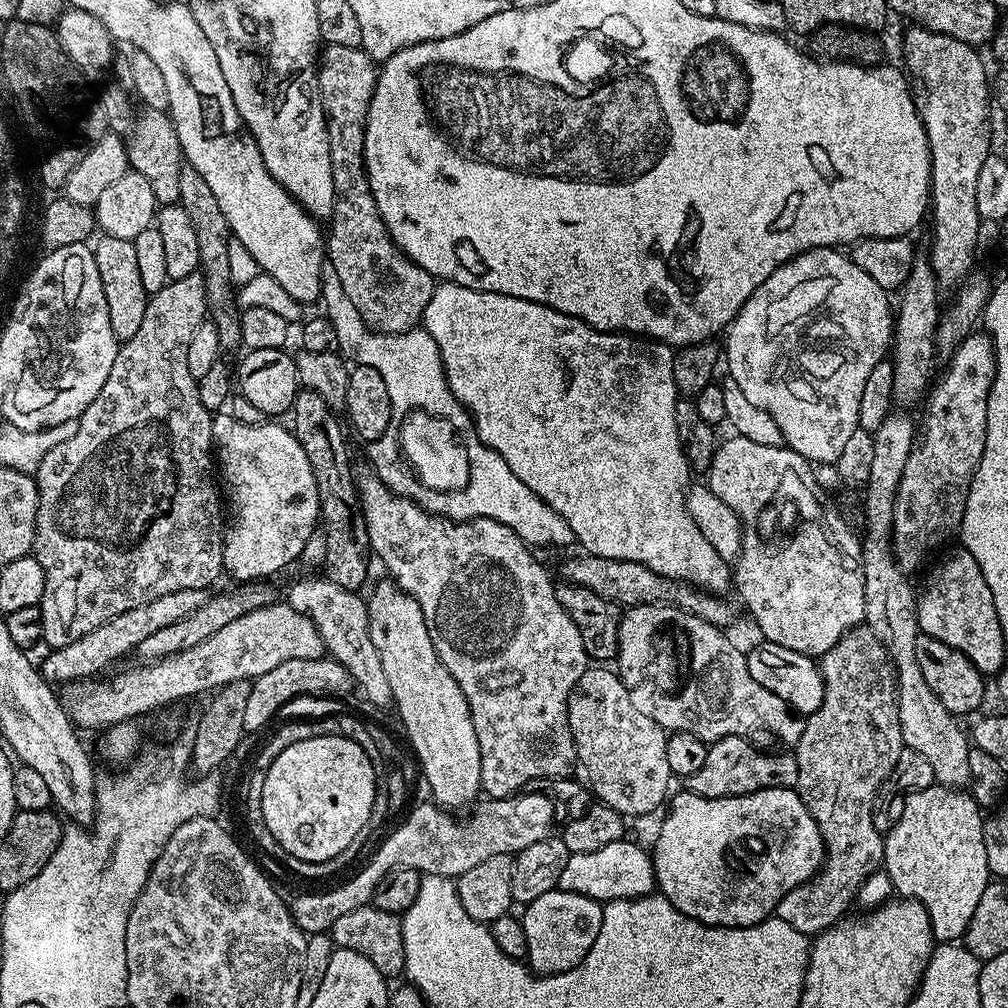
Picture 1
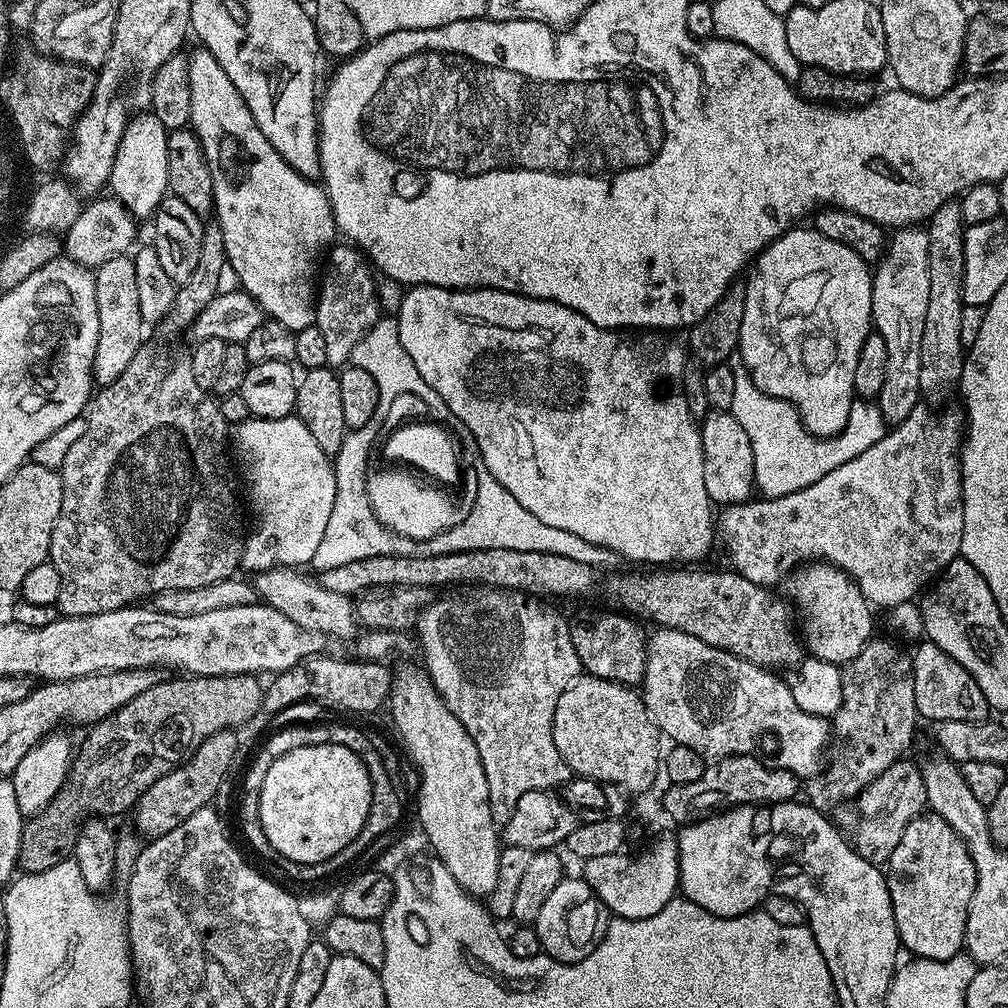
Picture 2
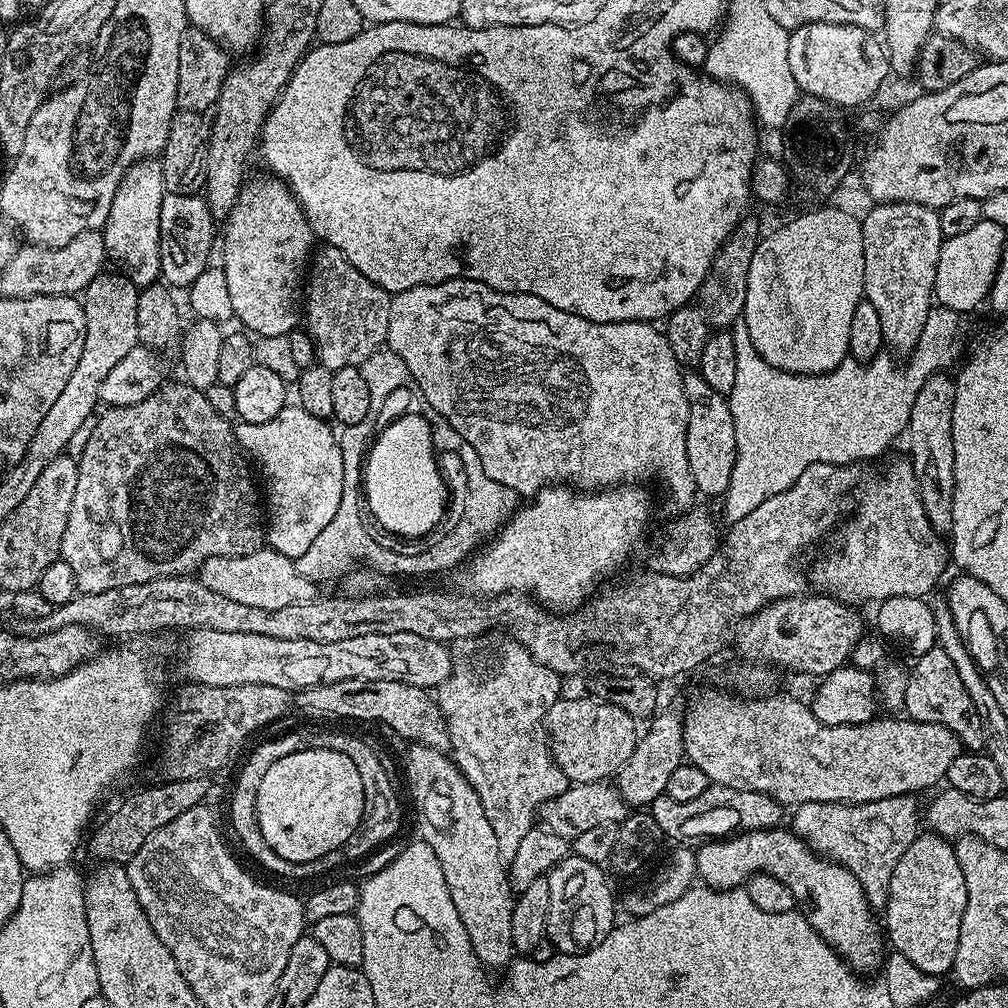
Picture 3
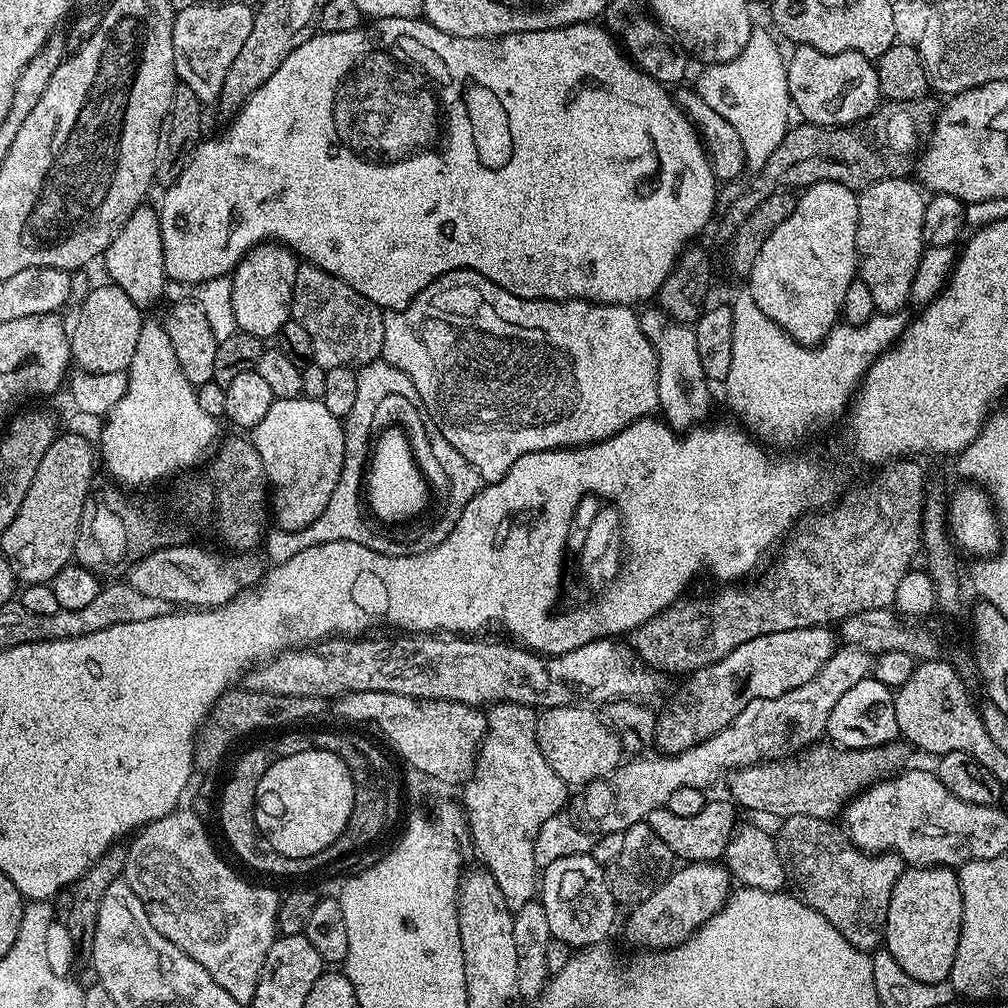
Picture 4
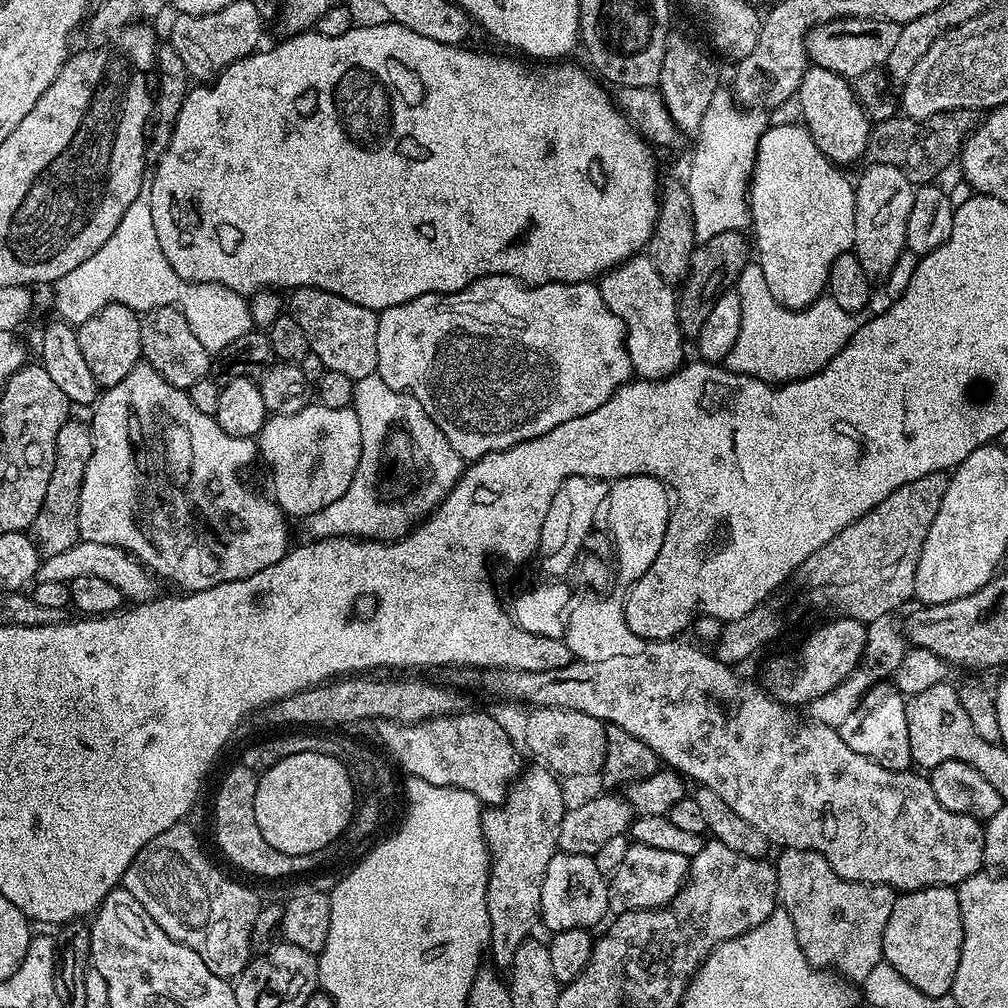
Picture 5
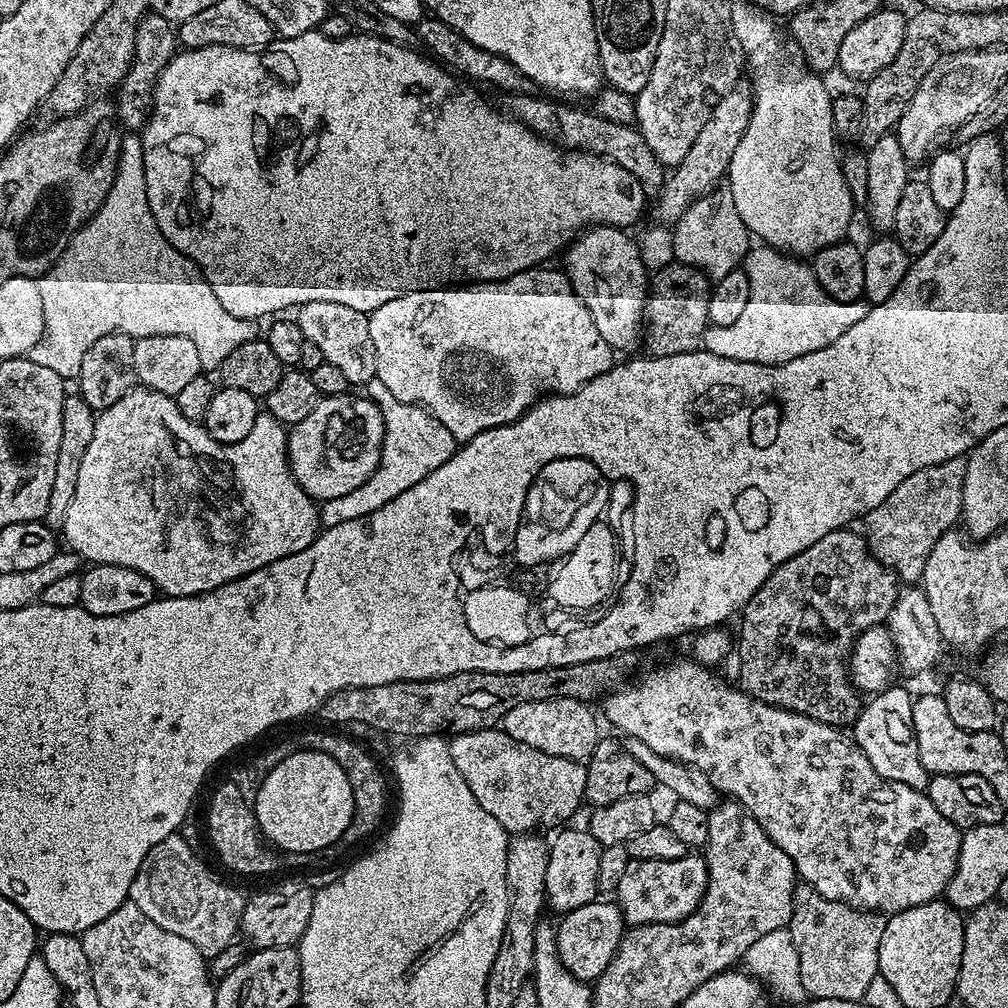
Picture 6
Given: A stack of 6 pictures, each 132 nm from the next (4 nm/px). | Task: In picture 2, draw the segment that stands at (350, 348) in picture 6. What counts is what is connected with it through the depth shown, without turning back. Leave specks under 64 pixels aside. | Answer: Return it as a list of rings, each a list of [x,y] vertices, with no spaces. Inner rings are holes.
[[[337,243],[329,247],[326,253],[326,263],[322,268],[322,279],[319,281],[316,297],[315,325],[322,332],[323,341],[326,342],[326,358],[329,365],[347,365],[351,361],[354,346],[376,325],[376,321],[381,319],[378,282],[376,278],[372,278],[371,271],[373,272],[373,269],[369,261],[360,249],[351,243]]]

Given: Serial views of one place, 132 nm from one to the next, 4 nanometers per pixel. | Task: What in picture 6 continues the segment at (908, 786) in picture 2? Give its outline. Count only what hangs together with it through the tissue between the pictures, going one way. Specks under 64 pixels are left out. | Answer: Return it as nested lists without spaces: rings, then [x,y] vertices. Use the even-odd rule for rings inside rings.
[[[797,887],[790,931],[798,950],[800,984],[805,993],[817,1000],[863,1001],[878,980],[878,946],[884,922],[879,911],[828,900],[810,887]]]

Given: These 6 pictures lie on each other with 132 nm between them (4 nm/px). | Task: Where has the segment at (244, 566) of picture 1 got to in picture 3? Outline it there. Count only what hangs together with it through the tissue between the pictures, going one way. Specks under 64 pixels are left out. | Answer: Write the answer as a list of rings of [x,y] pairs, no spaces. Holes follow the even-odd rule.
[[[285,406],[270,422],[235,425],[236,440],[258,469],[262,481],[267,547],[294,561],[306,554],[318,534],[334,522],[342,502],[344,459],[337,433],[332,433],[331,427],[328,420],[319,420],[299,406]]]

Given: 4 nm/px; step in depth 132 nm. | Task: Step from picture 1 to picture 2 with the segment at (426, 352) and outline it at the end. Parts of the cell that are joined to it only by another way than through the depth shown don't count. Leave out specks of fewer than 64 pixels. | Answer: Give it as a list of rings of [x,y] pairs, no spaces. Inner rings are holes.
[[[381,318],[377,320],[376,325],[354,346],[350,364],[351,367],[366,370],[366,374],[371,374],[374,377],[374,382],[378,382],[378,410],[380,414],[384,414],[384,426],[382,426],[382,420],[380,420],[380,424],[376,424],[378,418],[370,418],[370,422],[366,422],[366,426],[345,435],[344,444],[336,451],[334,457],[336,472],[344,472],[346,460],[360,460],[364,456],[364,448],[377,443],[378,430],[380,430],[380,438],[386,438],[388,430],[398,426],[396,414],[398,414],[398,418],[406,416],[402,396],[412,394],[414,398],[428,398],[430,394],[436,393],[430,386],[426,386],[426,378],[422,378],[422,374],[418,374],[418,366],[414,366],[410,354],[406,354],[406,350],[402,350],[402,342],[398,338],[398,326],[395,319]]]

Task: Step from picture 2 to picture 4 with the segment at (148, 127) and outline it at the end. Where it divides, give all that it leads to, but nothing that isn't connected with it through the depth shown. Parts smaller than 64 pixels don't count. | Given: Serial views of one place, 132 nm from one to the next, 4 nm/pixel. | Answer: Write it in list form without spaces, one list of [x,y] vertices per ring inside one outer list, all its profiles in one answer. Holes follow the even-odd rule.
[[[149,205],[136,208],[104,252],[102,263],[107,279],[116,284],[142,310],[154,305],[164,294],[168,273],[165,270],[164,245],[161,240],[159,213]]]

